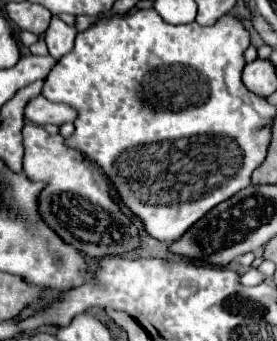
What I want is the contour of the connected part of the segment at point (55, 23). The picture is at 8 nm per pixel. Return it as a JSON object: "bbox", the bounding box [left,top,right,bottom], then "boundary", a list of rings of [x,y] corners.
{"bbox":[46,16,76,60],"boundary":[[[54,16],[50,28],[46,30],[46,44],[48,44],[50,54],[56,60],[62,58],[74,48],[74,38],[76,38],[76,28],[62,22],[58,16]]]}

